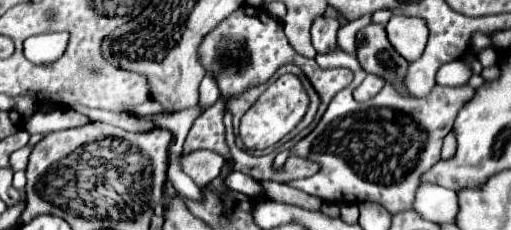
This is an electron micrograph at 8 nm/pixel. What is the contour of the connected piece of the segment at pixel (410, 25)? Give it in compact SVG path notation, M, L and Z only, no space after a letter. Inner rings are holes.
M392 16L386 24L386 34L394 50L398 50L408 62L418 60L428 42L426 22L410 16Z

